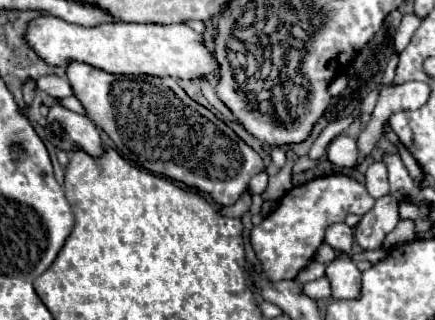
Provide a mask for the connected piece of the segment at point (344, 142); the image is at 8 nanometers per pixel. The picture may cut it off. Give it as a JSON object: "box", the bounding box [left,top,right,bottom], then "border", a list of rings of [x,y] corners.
{"box":[327,135,357,167],"border":[[[337,135],[327,147],[327,159],[337,167],[355,167],[357,163],[355,139],[347,135]]]}

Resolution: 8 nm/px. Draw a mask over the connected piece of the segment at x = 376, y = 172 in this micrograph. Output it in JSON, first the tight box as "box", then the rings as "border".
{"box":[365,161,389,199],"border":[[[375,161],[367,167],[367,173],[365,173],[365,187],[369,191],[371,197],[379,199],[383,195],[389,193],[389,181],[387,181],[387,169],[381,161]]]}

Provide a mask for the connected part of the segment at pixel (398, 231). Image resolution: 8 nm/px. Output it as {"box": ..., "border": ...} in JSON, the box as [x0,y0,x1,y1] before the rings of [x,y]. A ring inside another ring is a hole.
{"box":[385,219,415,249],"border":[[[403,219],[403,221],[397,223],[395,231],[391,231],[391,233],[387,235],[387,239],[385,239],[385,249],[391,249],[391,247],[395,247],[395,245],[399,245],[399,243],[409,243],[409,241],[413,241],[413,239],[415,239],[413,221]]]}

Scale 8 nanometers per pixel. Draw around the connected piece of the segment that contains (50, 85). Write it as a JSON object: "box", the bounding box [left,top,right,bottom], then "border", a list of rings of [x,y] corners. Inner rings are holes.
{"box":[37,75,73,99],"border":[[[47,75],[47,77],[39,79],[37,89],[45,89],[49,95],[59,97],[59,99],[69,97],[73,93],[71,87],[69,87],[69,81],[65,81],[63,77],[57,77],[57,75]]]}

